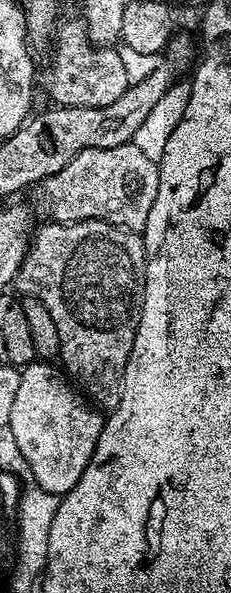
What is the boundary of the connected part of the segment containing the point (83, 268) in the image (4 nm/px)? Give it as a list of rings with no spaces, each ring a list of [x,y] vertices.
[[[81,220],[75,224],[46,222],[39,232],[37,229],[33,233],[16,284],[48,306],[48,314],[52,314],[52,322],[56,322],[60,336],[57,359],[62,360],[65,375],[77,385],[81,395],[93,401],[99,409],[112,410],[120,402],[124,370],[130,361],[138,319],[142,313],[146,246],[141,235],[103,220]]]

